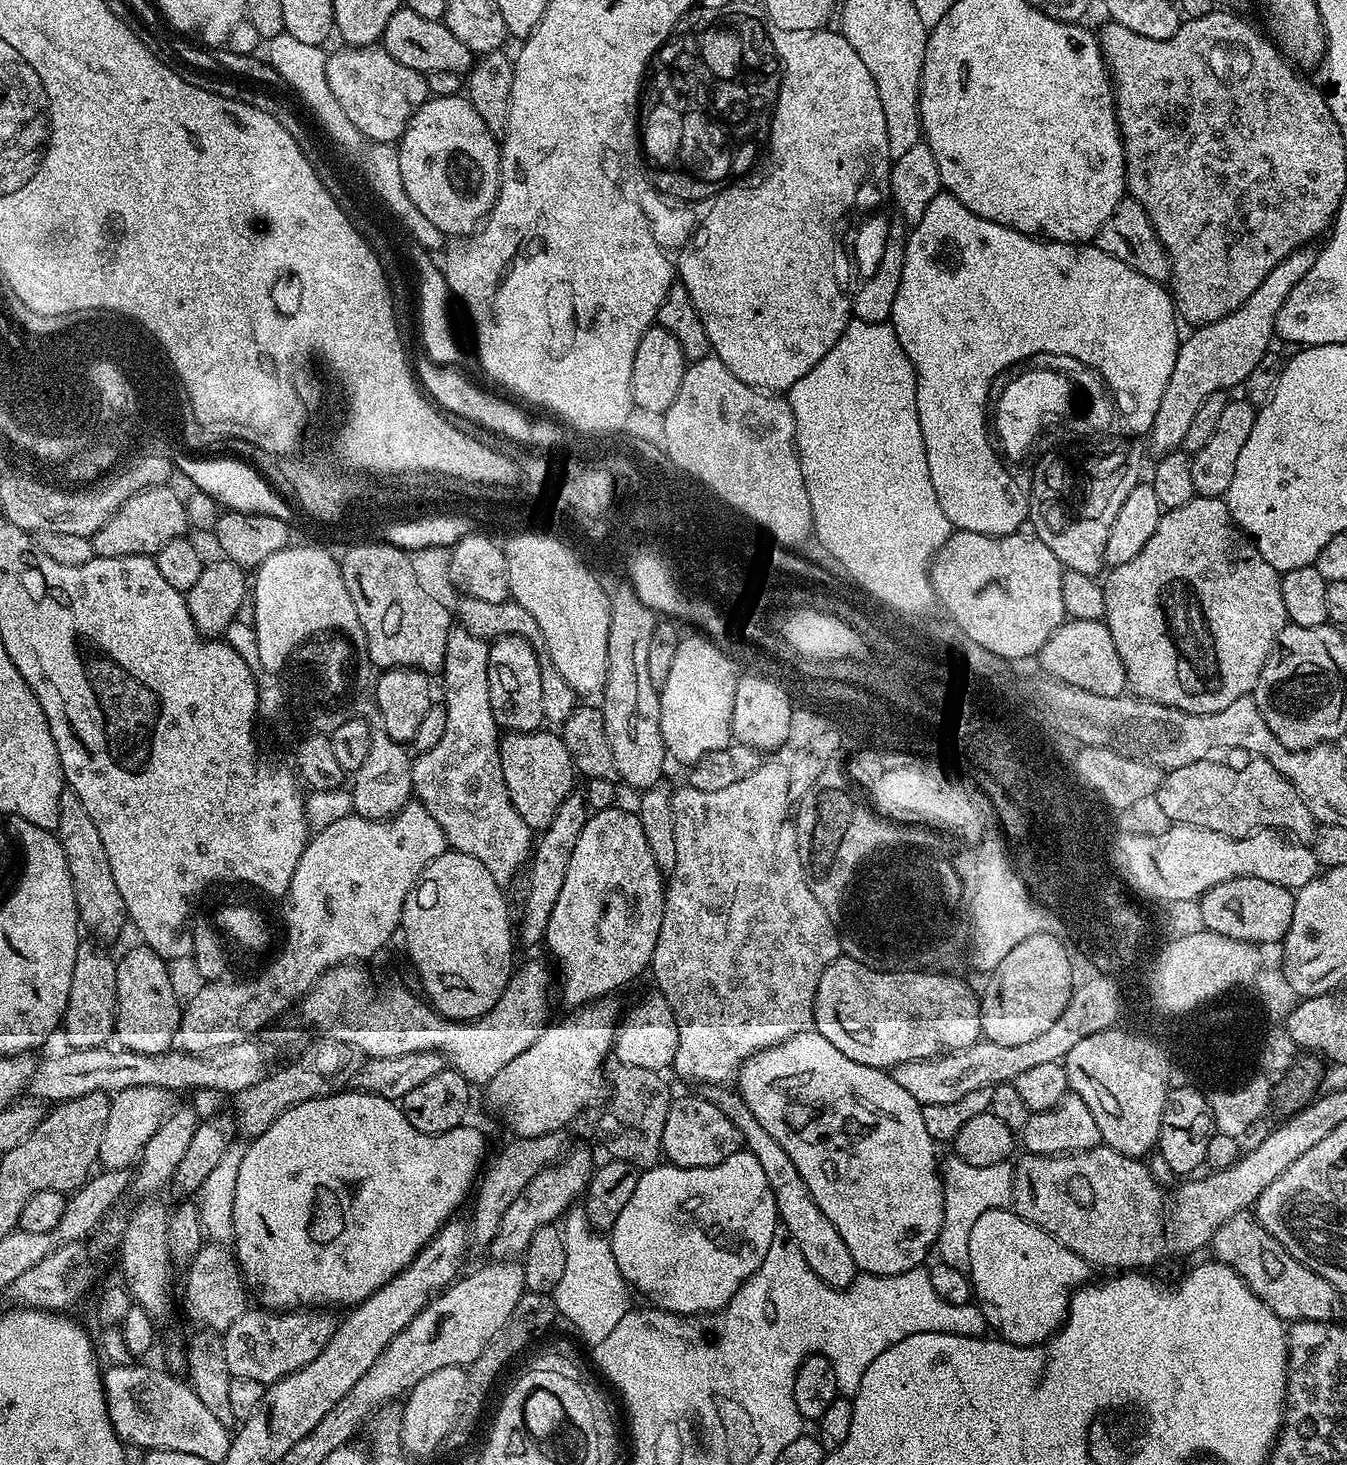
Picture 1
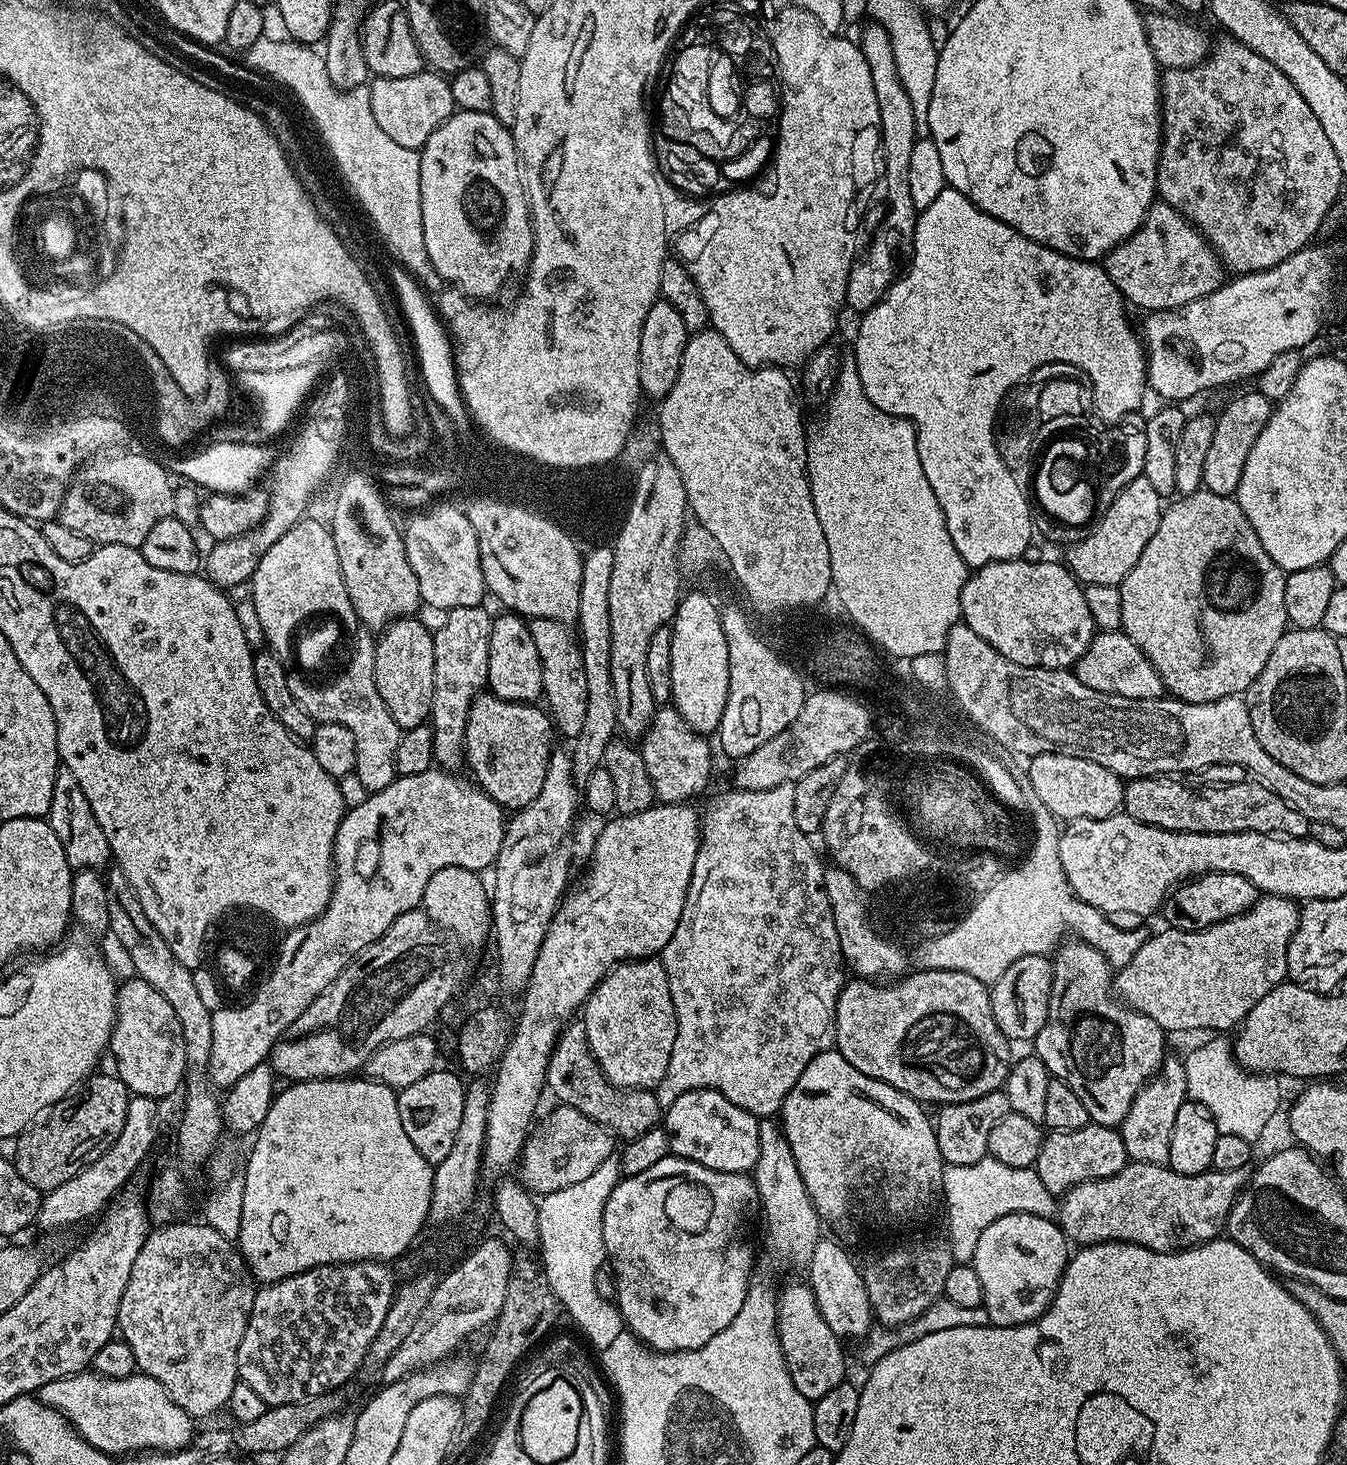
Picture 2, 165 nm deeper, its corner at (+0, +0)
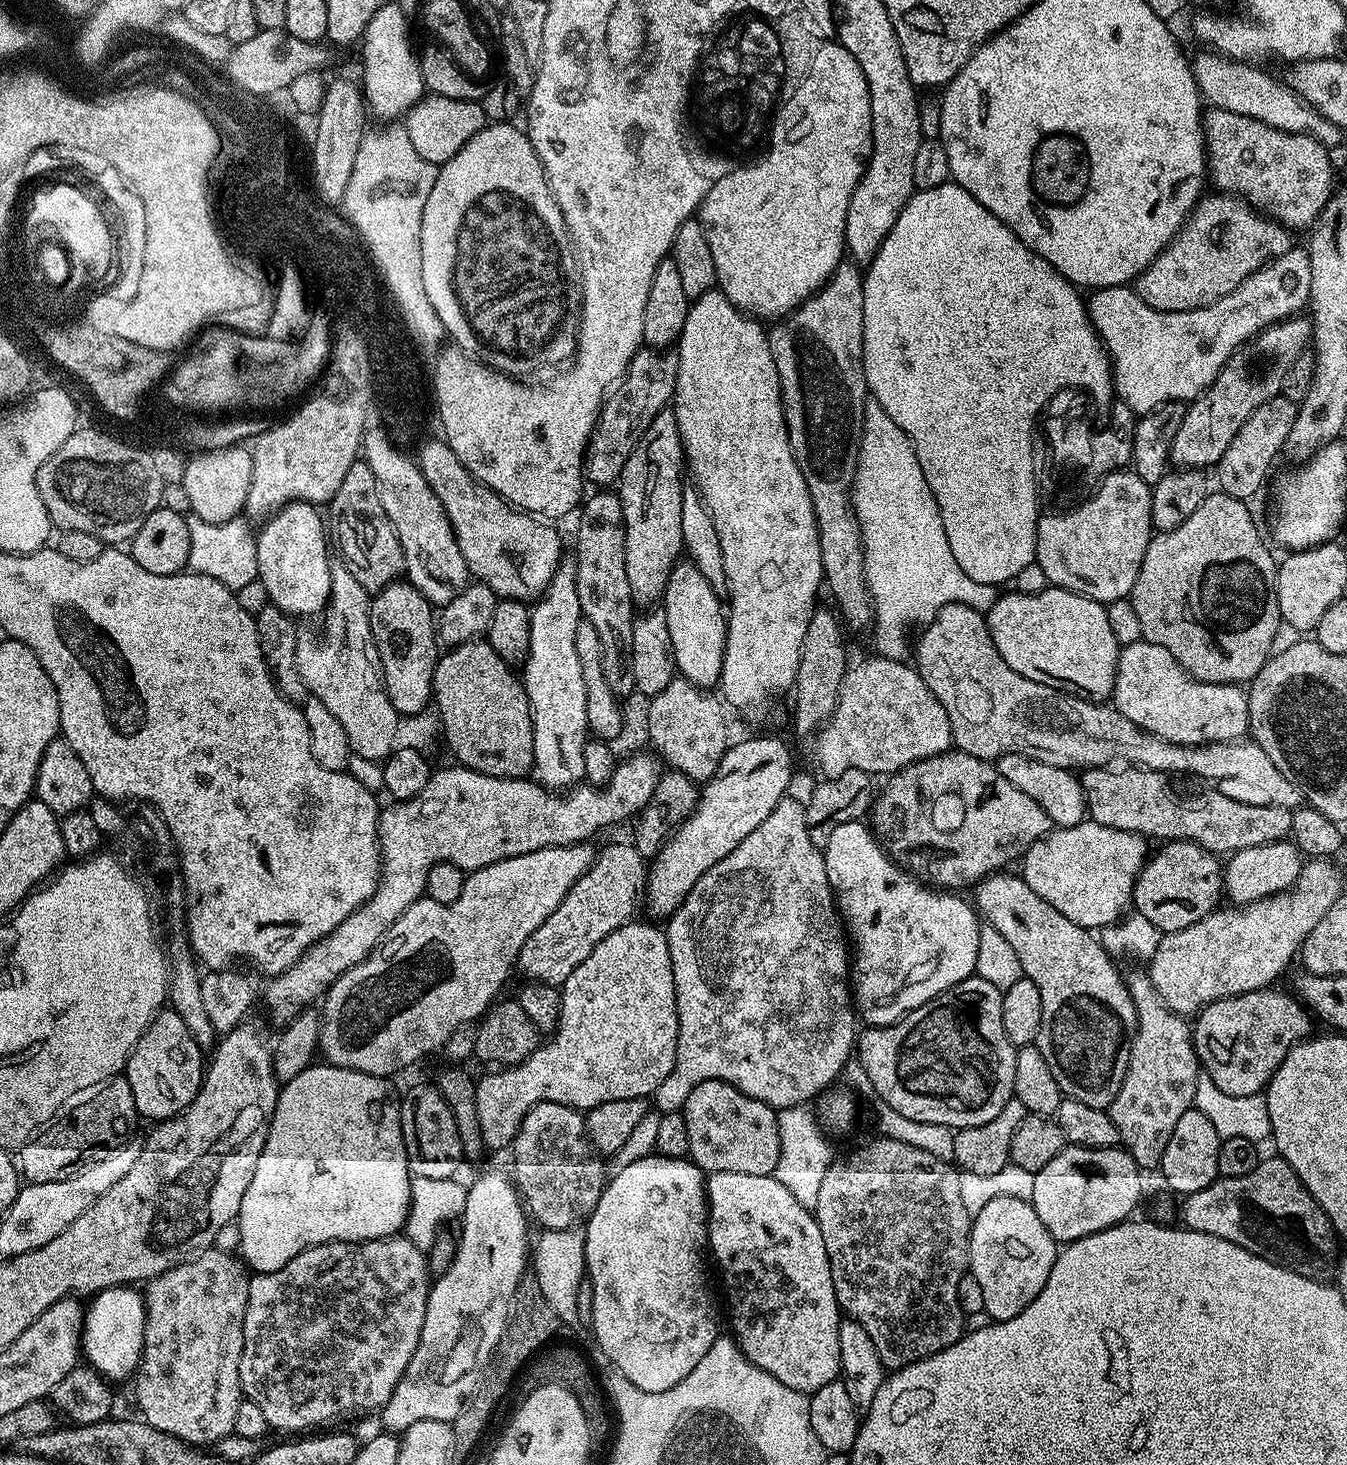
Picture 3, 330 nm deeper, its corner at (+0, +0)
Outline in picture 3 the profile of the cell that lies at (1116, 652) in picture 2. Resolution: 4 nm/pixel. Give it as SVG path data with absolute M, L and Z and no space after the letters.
M1146 639L1130 642L1120 649L1111 707L1117 708L1130 722L1142 730L1175 744L1219 744L1226 740L1238 740L1249 735L1248 693L1238 684L1211 684L1196 680L1162 646L1154 646Z

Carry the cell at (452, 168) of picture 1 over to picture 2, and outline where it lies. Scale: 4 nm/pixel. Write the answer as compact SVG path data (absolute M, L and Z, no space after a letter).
M456 110L453 111L449 120L442 122L442 126L438 126L438 130L434 130L434 134L430 134L430 138L426 138L426 142L423 148L419 149L419 153L422 230L426 234L426 254L434 266L434 270L438 270L440 277L451 287L460 289L465 296L477 302L491 301L491 296L499 294L500 287L503 286L504 279L508 275L516 276L519 272L521 275L527 269L528 263L532 260L532 247L536 244L532 233L532 212L528 208L528 194L524 187L520 155L516 153L514 138L509 125L498 122L498 118L492 115L491 112L462 112Z

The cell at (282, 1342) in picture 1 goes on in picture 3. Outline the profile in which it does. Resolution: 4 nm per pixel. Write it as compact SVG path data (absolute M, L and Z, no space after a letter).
M397 1234L387 1236L386 1238L378 1238L377 1240L362 1240L360 1242L346 1242L345 1240L335 1240L329 1244L319 1244L313 1248L302 1250L302 1254L298 1254L294 1258L290 1258L290 1262L286 1262L286 1266L282 1266L273 1272L257 1272L249 1279L248 1282L248 1305L246 1306L246 1318L244 1319L244 1345L242 1346L242 1354L240 1355L240 1391L250 1402L254 1402L262 1410L262 1415L266 1418L269 1429L280 1432L288 1432L284 1434L304 1434L309 1430L320 1430L331 1420L336 1420L339 1416L344 1416L347 1412L368 1412L371 1408L382 1410L386 1406L386 1402L390 1402L390 1398L394 1394L394 1390L398 1386L398 1382L402 1378L402 1374L406 1370L406 1366L410 1362L410 1358L414 1354L414 1350L418 1346L418 1338L422 1334L422 1322L426 1322L426 1302L428 1301L428 1290L430 1287L430 1269L429 1257L418 1246L414 1246L414 1242L408 1240L407 1235Z

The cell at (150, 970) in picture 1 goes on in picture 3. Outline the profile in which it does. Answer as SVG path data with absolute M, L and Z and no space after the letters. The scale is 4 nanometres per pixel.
M171 1006L156 1013L150 1026L137 1042L136 1049L128 1055L126 1075L130 1091L134 1094L134 1106L141 1117L151 1122L168 1120L176 1116L198 1094L206 1071L206 1056L200 1043L186 1030L186 1022Z

